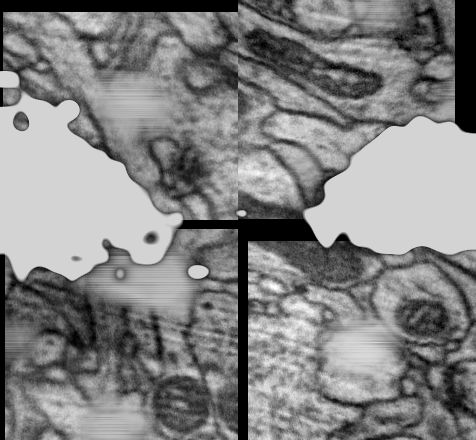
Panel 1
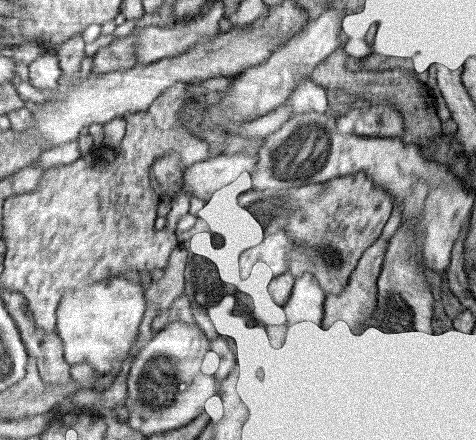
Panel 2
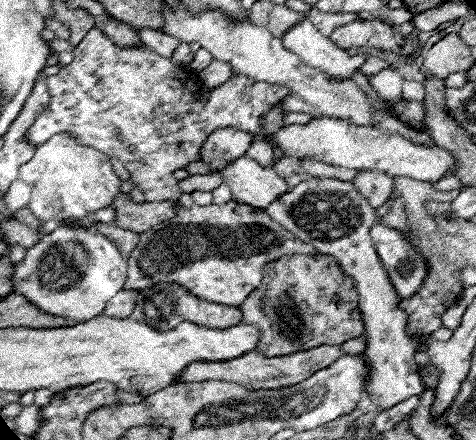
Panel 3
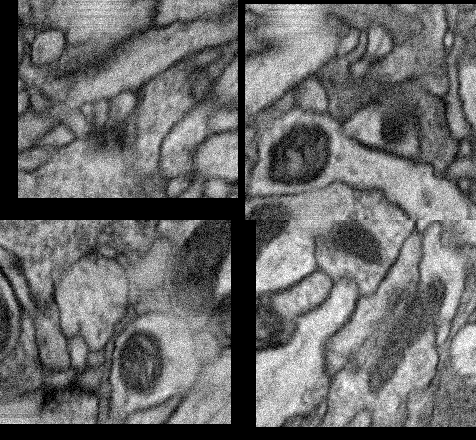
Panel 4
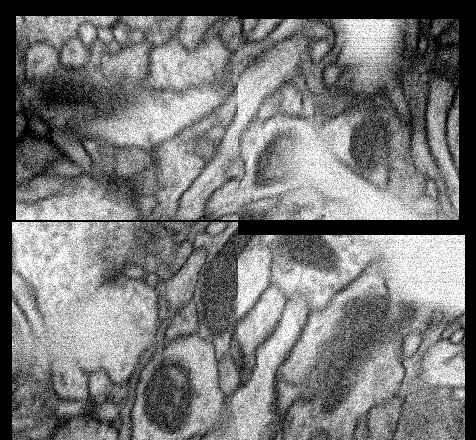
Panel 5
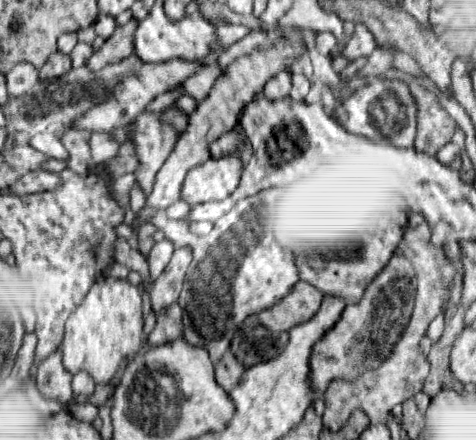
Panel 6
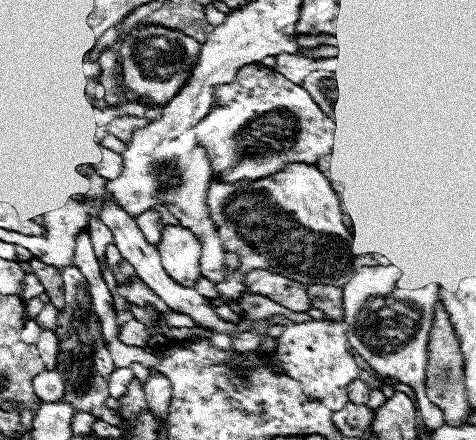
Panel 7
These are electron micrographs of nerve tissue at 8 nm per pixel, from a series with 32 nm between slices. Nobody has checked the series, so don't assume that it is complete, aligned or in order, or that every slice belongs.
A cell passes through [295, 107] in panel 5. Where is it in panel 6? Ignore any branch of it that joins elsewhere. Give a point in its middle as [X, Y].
[300, 83]

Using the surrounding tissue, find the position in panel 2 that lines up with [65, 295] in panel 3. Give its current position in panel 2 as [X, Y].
[182, 401]

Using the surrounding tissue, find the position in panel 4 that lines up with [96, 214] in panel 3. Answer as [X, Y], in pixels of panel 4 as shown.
[127, 302]

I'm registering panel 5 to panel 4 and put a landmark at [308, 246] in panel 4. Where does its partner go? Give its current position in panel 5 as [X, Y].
[267, 258]

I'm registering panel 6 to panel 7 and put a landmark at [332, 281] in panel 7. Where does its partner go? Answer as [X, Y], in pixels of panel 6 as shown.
[187, 325]

